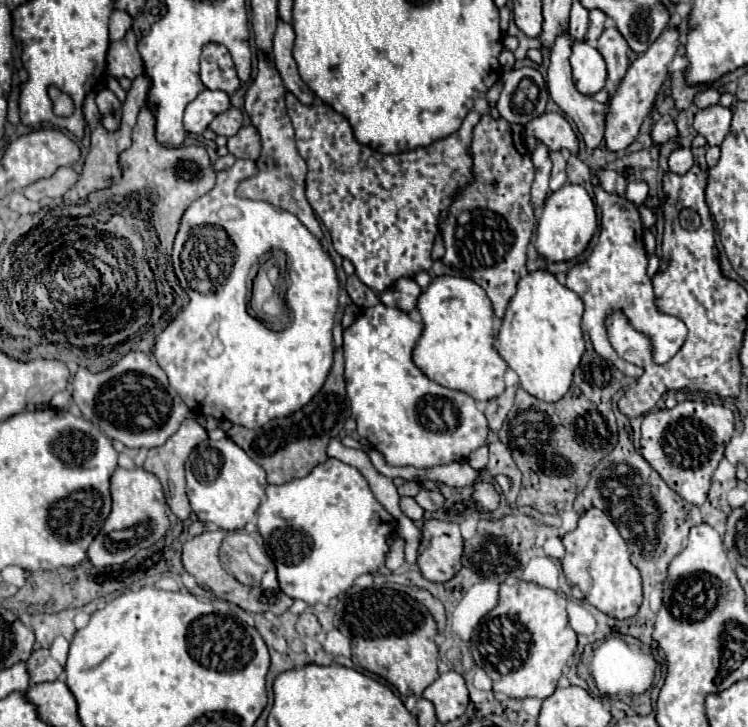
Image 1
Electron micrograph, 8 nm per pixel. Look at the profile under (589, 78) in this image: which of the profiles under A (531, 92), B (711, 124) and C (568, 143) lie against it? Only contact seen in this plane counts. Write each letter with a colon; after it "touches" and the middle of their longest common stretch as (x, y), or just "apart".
A: apart
B: apart
C: apart

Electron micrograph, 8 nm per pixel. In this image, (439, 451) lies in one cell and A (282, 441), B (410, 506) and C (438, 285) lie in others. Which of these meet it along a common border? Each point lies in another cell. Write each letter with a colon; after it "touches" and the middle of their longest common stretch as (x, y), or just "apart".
A: touches (344, 382)
B: apart
C: touches (432, 379)

